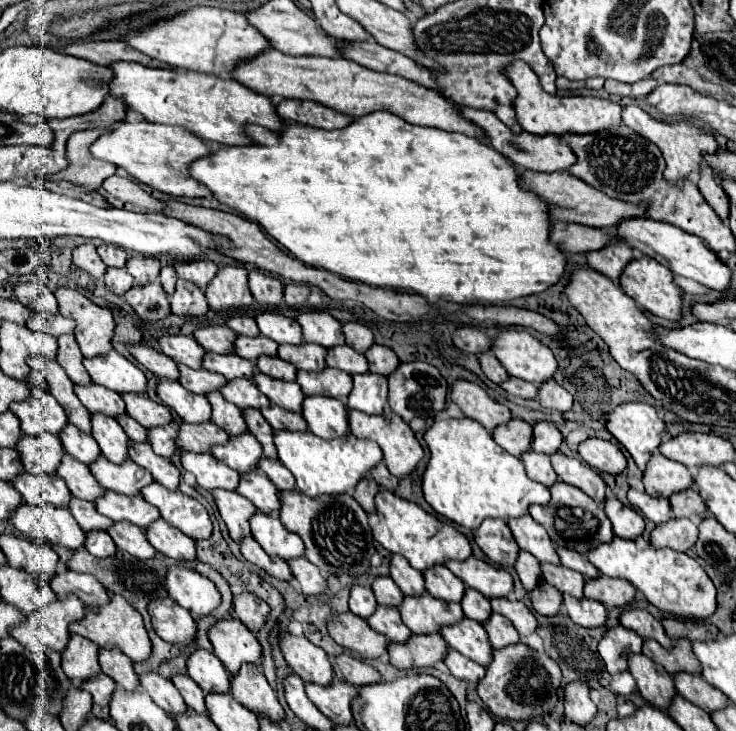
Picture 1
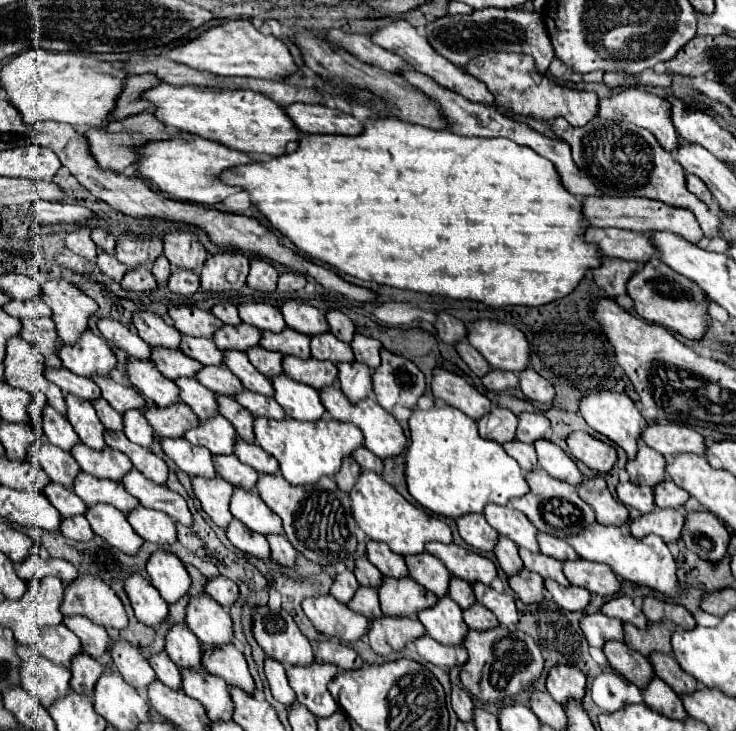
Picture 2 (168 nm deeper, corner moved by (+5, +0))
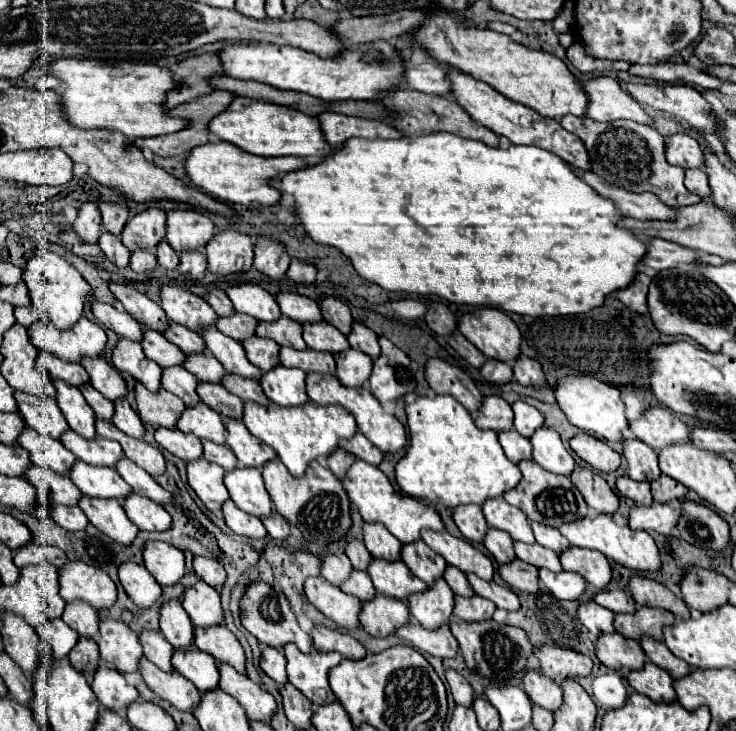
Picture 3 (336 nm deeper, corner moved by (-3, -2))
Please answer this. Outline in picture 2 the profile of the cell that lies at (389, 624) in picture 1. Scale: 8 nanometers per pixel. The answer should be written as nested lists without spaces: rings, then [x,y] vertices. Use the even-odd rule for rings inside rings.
[[[359,587],[353,601],[349,601],[347,605],[351,611],[365,615],[369,621],[375,621],[377,617],[383,617],[381,611],[381,603],[379,603],[379,595],[375,589],[367,589],[367,587]]]

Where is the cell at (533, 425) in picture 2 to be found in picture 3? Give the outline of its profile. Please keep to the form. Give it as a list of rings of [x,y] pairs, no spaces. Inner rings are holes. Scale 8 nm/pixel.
[[[515,401],[511,405],[513,413],[515,413],[515,421],[513,427],[515,431],[519,431],[523,437],[529,437],[537,427],[543,425],[543,413],[537,411],[535,407],[523,403],[523,401]]]

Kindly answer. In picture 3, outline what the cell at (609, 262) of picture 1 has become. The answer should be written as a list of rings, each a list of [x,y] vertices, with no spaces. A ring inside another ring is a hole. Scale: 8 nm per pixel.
[[[639,273],[635,277],[635,283],[629,289],[625,289],[625,291],[617,291],[615,297],[625,307],[629,307],[631,311],[635,311],[639,315],[645,315],[649,311],[647,309],[647,289],[649,289],[649,283],[651,283],[651,279],[645,273]]]

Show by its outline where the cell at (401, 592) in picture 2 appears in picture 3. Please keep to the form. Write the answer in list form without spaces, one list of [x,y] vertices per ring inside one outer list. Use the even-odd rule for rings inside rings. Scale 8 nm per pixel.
[[[373,557],[367,573],[377,589],[377,593],[395,597],[395,599],[407,599],[411,593],[425,591],[427,583],[417,579],[403,561],[387,561]]]

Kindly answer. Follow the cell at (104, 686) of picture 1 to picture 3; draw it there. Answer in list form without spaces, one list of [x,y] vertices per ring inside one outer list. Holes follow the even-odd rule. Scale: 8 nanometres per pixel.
[[[79,637],[77,645],[69,651],[69,661],[87,677],[93,675],[93,671],[99,667],[99,655],[97,655],[97,643],[89,637]]]

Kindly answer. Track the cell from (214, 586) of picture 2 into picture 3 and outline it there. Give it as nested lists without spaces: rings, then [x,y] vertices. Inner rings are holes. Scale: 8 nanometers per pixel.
[[[195,555],[195,559],[193,559],[193,569],[195,569],[195,573],[197,573],[205,583],[209,583],[211,587],[219,587],[219,585],[223,585],[223,581],[225,581],[225,569],[223,569],[223,565],[221,565],[217,559],[209,559],[209,557]]]

